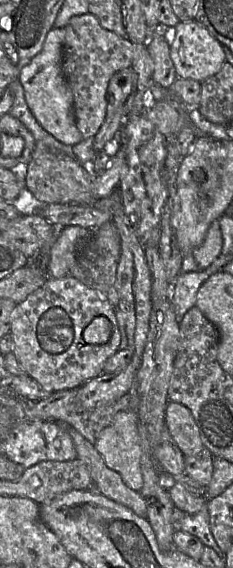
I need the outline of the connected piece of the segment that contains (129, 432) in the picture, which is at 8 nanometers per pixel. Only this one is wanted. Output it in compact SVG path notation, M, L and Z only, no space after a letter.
M118 412L112 422L101 431L93 446L107 466L118 472L129 488L140 492L143 488L143 475L138 423L137 412Z

